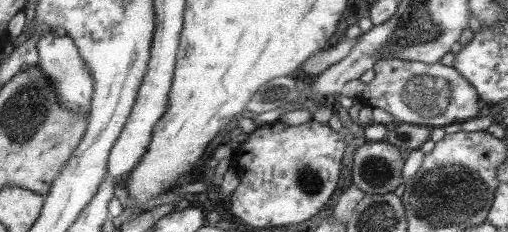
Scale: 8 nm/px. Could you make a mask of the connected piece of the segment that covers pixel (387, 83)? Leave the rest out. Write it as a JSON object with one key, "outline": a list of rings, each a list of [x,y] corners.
{"outline":[[[397,58],[379,60],[374,65],[375,78],[366,85],[360,101],[372,108],[383,109],[395,118],[395,123],[443,128],[463,124],[481,115],[481,95],[458,73],[455,66],[441,62],[426,64]]]}

